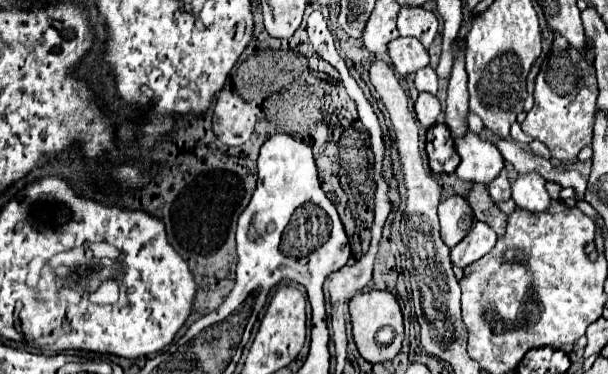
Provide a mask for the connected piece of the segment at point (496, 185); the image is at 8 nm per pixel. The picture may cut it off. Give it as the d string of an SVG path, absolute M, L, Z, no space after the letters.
M502 170L502 174L488 184L488 192L490 192L494 202L506 202L506 200L512 198L510 196L510 184L508 184L508 178L506 178L506 170Z

